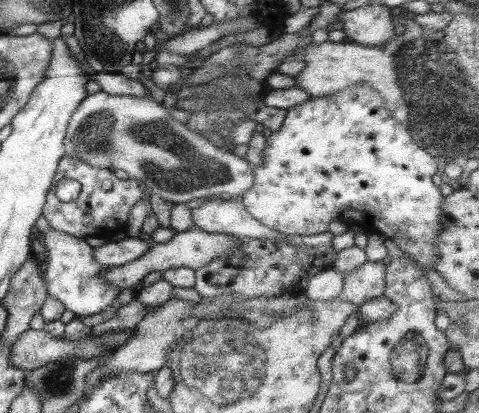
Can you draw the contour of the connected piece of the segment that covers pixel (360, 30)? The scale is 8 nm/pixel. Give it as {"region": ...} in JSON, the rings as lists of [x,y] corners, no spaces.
{"region":[[[368,4],[352,10],[341,10],[336,21],[341,21],[341,30],[349,42],[365,47],[379,46],[397,36],[391,16],[386,6]]]}

